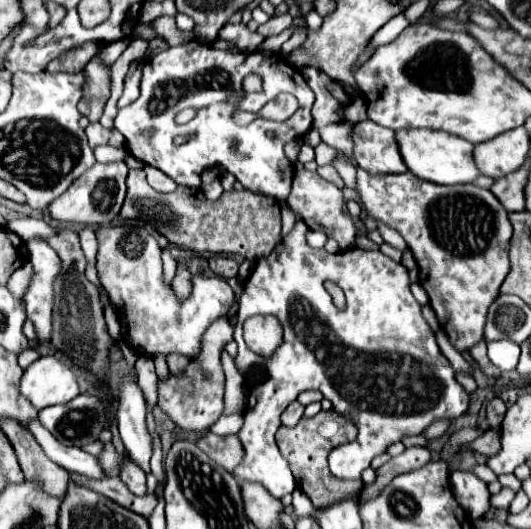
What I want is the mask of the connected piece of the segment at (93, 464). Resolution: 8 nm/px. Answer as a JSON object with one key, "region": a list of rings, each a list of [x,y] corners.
{"region":[[[38,418],[30,420],[28,430],[36,436],[36,440],[38,440],[38,444],[44,448],[46,456],[48,456],[50,460],[54,460],[56,464],[60,464],[62,468],[66,468],[66,470],[70,470],[70,472],[78,472],[78,474],[82,474],[82,476],[86,476],[86,478],[94,478],[94,480],[98,480],[100,476],[104,478],[104,470],[100,468],[96,456],[84,452],[84,450],[78,448],[78,446],[74,448],[74,446],[64,446],[64,444],[60,444],[60,442],[52,436],[50,430],[42,428],[42,422],[40,422]]]}

